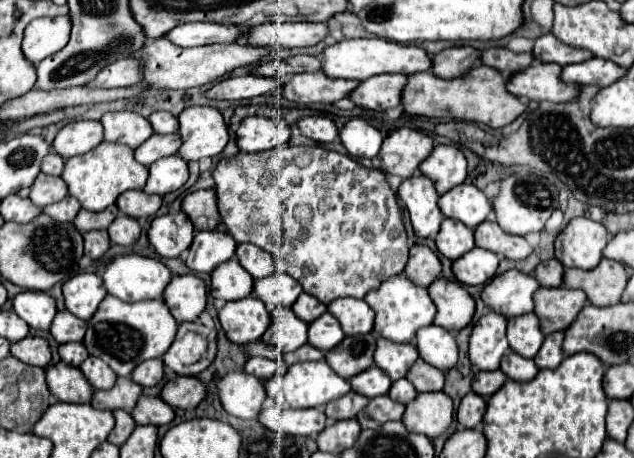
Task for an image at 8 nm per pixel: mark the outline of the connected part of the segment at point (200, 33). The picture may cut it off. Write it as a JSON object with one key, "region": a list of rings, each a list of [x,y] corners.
{"region":[[[183,23],[173,27],[165,37],[177,47],[197,47],[211,43],[237,41],[243,33],[243,27],[235,25],[211,25],[211,23]]]}

